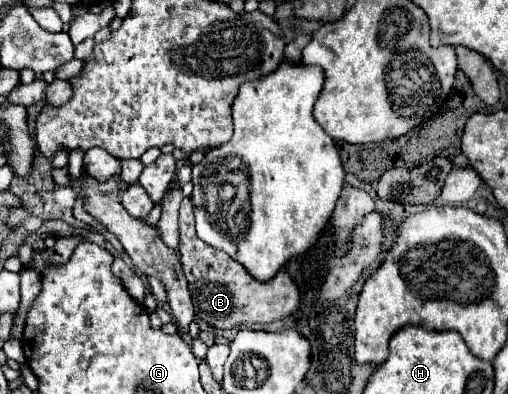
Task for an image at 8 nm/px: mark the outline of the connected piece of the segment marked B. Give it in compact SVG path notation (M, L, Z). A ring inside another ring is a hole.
M183 198L181 210L179 210L179 254L183 272L189 280L189 288L193 294L193 306L197 316L207 322L209 326L217 330L227 330L235 326L245 324L269 324L275 320L283 320L291 314L295 314L301 306L301 294L293 278L279 270L275 278L269 282L259 282L257 278L251 278L243 264L235 262L225 252L219 252L207 244L203 244L195 234L195 212L191 198Z

